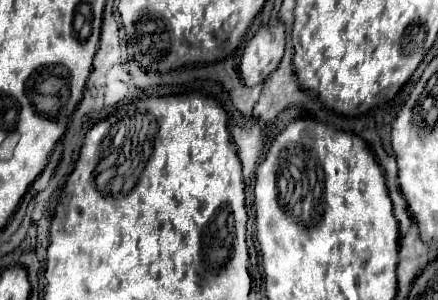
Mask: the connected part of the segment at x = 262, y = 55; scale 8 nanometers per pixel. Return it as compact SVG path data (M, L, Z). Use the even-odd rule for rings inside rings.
M269 23L261 25L257 33L245 43L243 57L239 63L239 73L247 87L263 83L269 73L281 61L285 49L285 25Z

